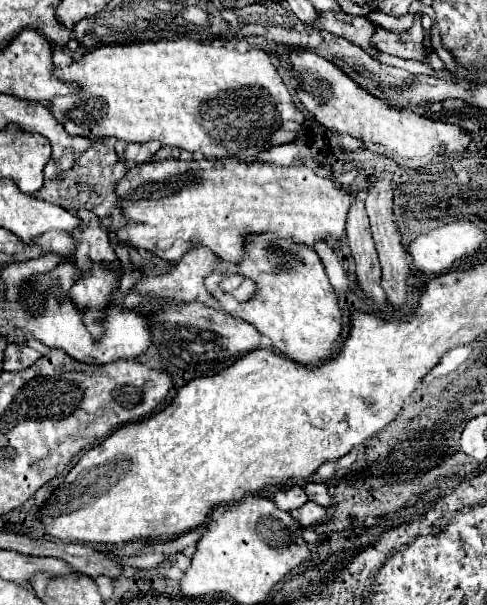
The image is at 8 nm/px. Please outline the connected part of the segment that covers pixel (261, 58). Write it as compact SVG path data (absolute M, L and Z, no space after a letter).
M175 39L175 41L145 41L145 43L129 43L129 45L103 45L97 47L89 53L85 53L79 61L75 59L71 65L55 65L55 75L59 79L65 81L75 81L81 91L77 95L65 95L65 97L55 97L49 101L49 111L53 111L55 119L65 127L65 131L69 131L71 135L85 135L85 137L115 137L127 143L145 143L151 139L161 141L161 145L169 145L169 147L177 147L177 149L185 149L191 153L203 153L205 157L215 157L215 159L237 159L237 161L247 161L247 159L255 159L263 149L275 147L275 145L285 145L289 141L295 139L297 131L303 127L303 113L295 107L289 89L285 87L285 83L281 81L281 77L277 75L275 65L271 63L269 55L263 53L259 47L251 47L245 53L239 53L237 49L227 49L227 47L213 47L213 45L203 45L197 43L193 39Z

